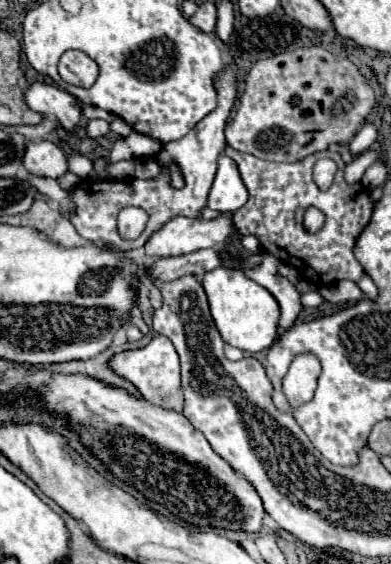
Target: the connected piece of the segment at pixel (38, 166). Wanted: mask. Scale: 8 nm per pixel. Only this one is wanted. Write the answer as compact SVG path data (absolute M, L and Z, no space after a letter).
M27 141L23 165L29 173L57 179L67 171L67 157L63 149L51 141Z

